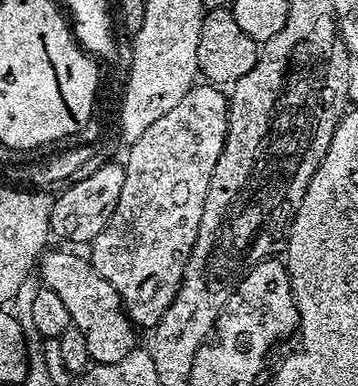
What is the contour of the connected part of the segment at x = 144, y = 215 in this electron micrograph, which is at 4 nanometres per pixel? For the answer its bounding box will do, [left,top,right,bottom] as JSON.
[91,84,229,328]

